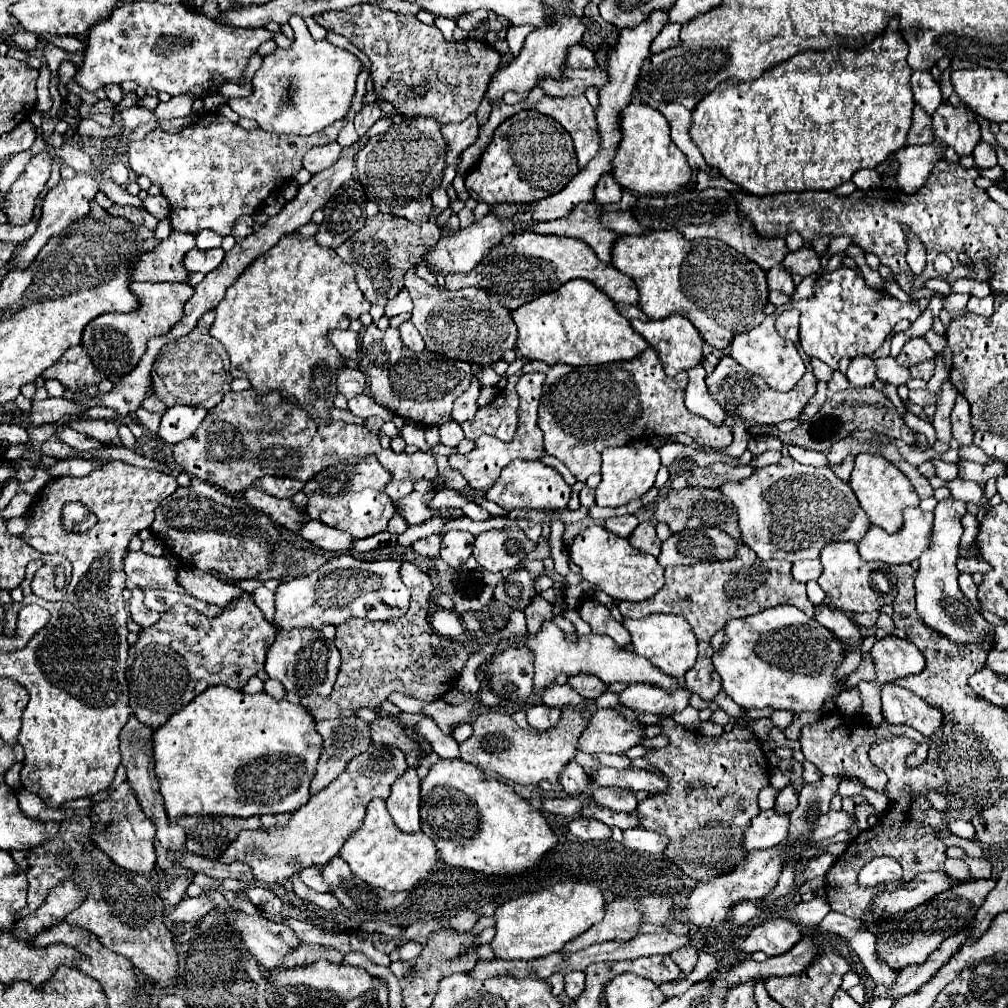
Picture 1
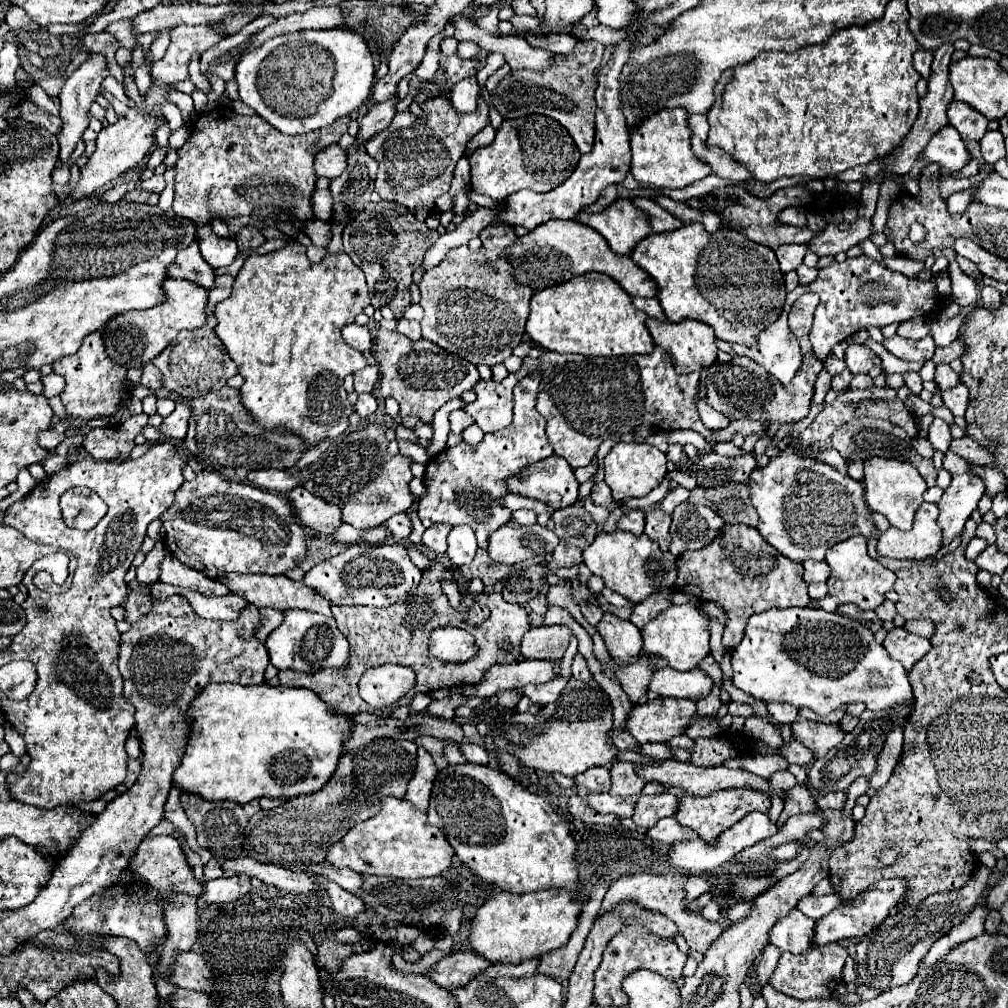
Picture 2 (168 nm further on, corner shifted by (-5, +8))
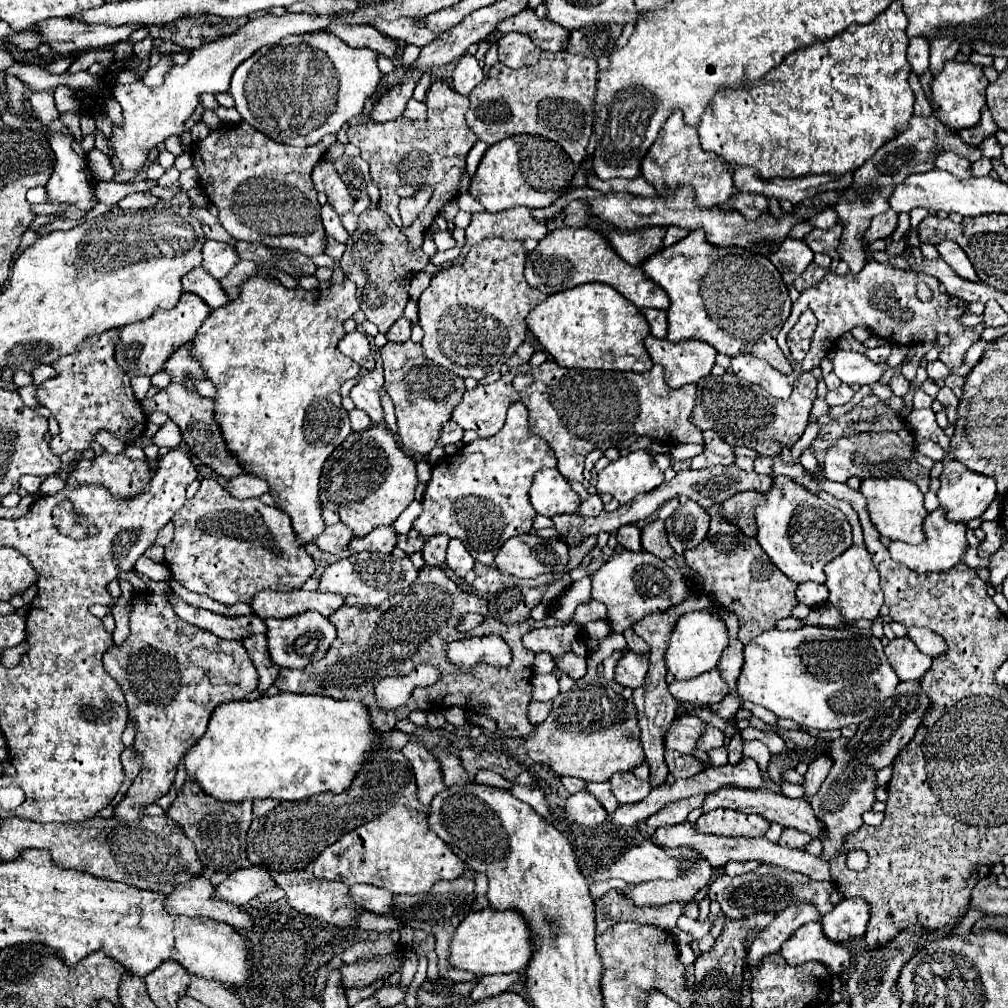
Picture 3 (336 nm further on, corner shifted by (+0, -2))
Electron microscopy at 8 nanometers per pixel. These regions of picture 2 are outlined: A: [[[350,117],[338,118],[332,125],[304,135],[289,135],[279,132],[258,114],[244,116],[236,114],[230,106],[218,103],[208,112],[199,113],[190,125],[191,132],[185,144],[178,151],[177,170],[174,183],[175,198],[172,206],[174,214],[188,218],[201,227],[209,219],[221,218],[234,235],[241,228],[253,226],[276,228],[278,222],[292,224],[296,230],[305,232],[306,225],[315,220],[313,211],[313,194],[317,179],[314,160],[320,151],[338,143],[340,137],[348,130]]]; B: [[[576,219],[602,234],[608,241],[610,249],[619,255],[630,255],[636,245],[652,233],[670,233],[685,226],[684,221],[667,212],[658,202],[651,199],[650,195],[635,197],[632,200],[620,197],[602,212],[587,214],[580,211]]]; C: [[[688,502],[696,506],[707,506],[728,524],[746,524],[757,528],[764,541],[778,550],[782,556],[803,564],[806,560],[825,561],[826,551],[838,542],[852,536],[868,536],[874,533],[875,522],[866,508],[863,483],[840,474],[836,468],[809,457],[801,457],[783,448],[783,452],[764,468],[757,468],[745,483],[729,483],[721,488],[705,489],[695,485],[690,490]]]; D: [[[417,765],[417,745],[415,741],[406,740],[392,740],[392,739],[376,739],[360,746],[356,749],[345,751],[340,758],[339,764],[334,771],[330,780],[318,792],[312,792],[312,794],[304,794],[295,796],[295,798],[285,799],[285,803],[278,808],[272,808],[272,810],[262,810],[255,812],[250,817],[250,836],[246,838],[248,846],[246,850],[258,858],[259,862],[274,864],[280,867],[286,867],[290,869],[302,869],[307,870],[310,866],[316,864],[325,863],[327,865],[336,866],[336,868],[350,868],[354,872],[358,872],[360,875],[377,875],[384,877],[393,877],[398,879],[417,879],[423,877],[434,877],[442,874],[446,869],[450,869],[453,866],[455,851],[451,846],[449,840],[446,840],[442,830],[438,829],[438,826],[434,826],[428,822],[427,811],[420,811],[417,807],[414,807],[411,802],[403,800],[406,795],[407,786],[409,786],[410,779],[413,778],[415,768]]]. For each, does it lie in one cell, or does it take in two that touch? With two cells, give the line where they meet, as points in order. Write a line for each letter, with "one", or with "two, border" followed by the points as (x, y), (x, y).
A: one
B: two, border (633, 199), (632, 201), (649, 217), (649, 225), (653, 232)
C: two, border (744, 483), (748, 486), (749, 499), (757, 513), (757, 527)
D: two, border (402, 799), (385, 796), (372, 817), (354, 825), (327, 850), (325, 862)

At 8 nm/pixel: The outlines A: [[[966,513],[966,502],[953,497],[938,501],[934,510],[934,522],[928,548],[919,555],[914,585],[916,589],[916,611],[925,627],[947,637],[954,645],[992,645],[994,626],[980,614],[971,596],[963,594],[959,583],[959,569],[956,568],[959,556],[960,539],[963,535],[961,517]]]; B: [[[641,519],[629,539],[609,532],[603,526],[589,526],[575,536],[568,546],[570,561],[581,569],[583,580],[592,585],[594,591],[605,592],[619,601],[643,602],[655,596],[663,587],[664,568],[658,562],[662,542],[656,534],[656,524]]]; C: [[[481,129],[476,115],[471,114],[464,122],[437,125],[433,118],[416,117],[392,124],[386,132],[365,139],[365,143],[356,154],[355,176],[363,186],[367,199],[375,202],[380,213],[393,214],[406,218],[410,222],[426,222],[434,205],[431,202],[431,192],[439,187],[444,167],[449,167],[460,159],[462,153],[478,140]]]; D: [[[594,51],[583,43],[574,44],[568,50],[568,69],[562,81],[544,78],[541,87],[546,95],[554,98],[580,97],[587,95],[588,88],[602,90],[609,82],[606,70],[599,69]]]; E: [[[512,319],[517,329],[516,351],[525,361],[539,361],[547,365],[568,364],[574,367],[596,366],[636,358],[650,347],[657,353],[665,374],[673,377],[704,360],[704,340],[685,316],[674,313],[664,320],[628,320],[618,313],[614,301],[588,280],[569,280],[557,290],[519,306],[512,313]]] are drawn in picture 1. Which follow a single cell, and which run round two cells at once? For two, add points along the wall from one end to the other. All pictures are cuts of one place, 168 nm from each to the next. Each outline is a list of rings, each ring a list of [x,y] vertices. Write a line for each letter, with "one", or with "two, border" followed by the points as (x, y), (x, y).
A: one
B: two, border (628, 539), (640, 551), (654, 555), (657, 558)
C: two, border (440, 126), (439, 131), (445, 145), (445, 166)
D: two, border (568, 68), (583, 68), (597, 68)
E: two, border (628, 320), (629, 325), (645, 340), (648, 346)

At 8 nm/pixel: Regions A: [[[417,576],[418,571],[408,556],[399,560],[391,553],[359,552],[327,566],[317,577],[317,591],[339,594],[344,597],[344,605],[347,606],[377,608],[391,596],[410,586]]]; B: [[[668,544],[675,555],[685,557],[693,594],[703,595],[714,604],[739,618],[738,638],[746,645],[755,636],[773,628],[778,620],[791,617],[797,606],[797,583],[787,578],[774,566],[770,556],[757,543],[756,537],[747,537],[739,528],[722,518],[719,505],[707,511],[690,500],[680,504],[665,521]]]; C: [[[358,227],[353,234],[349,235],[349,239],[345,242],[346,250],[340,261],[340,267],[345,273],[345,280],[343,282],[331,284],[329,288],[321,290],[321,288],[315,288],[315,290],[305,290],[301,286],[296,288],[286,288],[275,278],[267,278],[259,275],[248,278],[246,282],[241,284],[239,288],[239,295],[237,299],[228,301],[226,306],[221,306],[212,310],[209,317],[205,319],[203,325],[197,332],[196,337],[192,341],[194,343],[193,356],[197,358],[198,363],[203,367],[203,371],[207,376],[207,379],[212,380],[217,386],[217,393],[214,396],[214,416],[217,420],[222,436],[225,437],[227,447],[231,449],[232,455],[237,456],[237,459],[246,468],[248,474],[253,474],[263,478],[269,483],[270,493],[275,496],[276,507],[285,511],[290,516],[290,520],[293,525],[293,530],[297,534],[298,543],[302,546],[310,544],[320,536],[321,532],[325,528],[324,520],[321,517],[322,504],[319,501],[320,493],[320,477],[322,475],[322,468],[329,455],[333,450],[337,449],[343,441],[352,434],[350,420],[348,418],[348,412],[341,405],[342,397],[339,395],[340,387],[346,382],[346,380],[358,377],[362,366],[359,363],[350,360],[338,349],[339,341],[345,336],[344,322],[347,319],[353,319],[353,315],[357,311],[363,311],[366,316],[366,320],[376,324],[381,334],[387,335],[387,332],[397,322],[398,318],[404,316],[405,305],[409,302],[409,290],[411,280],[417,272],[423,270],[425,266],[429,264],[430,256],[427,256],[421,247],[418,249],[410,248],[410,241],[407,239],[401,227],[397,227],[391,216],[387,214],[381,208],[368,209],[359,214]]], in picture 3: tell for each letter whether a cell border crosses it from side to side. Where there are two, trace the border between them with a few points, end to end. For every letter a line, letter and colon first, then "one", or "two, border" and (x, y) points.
A: one
B: two, border (705, 511), (709, 516), (709, 527), (704, 538), (694, 547), (687, 549), (683, 554)
C: two, border (345, 277), (348, 277), (355, 285), (355, 296), (361, 309)

